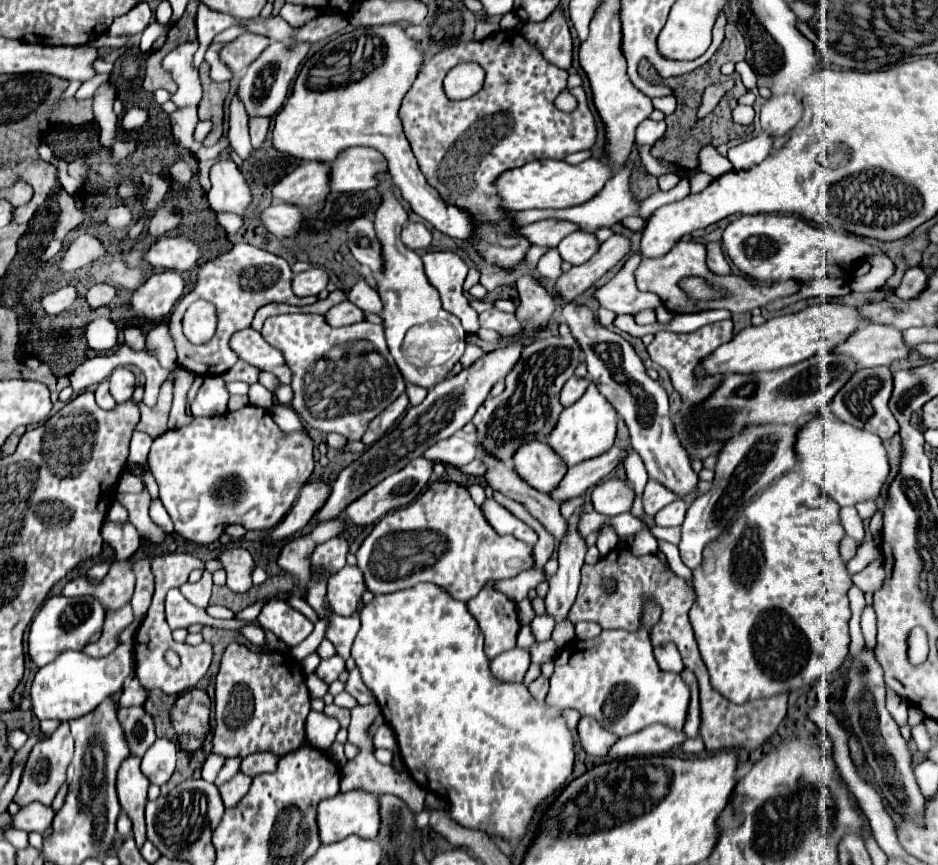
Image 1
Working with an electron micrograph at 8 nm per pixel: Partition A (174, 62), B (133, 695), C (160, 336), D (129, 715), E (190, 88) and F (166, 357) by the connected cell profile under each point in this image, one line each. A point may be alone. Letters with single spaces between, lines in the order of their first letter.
A E
B
C F
D

